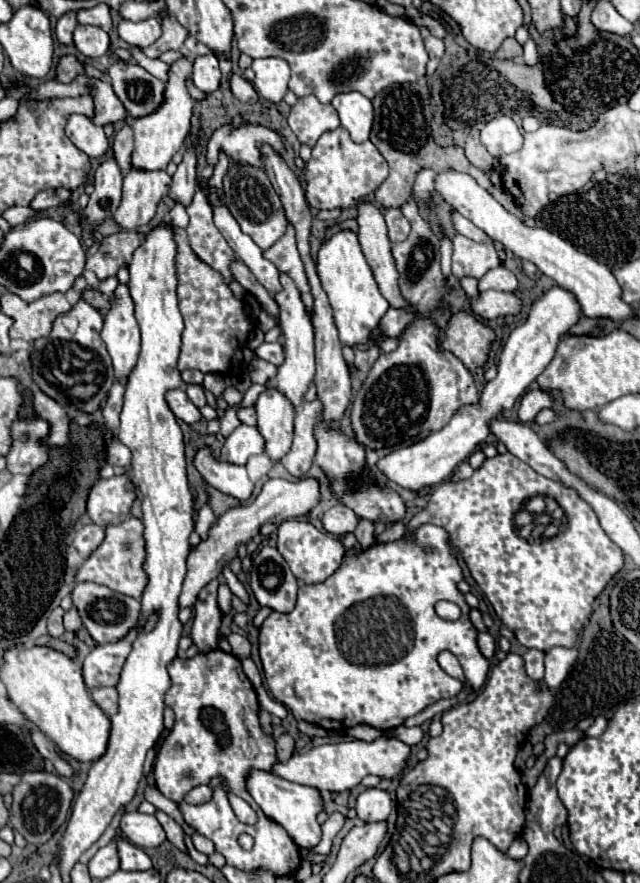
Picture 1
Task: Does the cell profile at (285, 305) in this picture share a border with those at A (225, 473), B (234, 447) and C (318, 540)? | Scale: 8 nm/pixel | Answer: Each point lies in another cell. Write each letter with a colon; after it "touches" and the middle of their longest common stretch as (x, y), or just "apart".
A: apart
B: apart
C: apart

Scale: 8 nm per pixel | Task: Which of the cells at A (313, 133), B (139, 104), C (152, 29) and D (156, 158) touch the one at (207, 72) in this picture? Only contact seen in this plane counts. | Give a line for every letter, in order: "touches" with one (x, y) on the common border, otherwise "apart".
A: apart
B: apart
C: apart
D: touches (191, 69)

